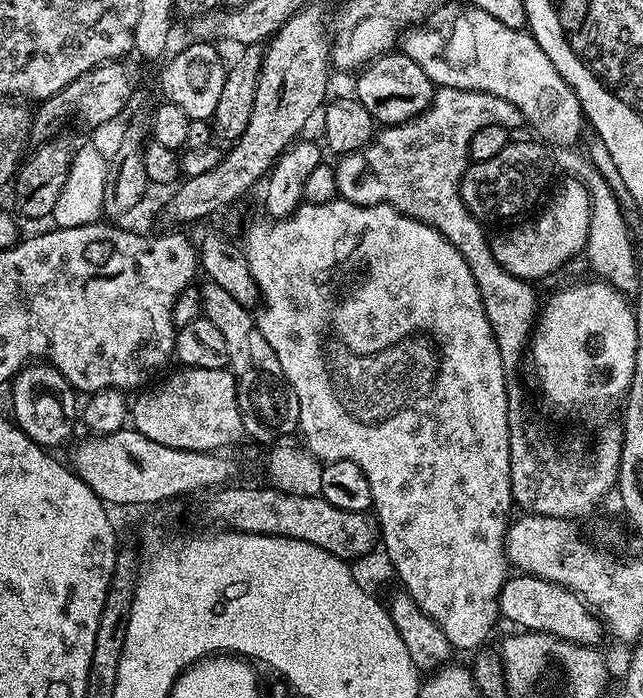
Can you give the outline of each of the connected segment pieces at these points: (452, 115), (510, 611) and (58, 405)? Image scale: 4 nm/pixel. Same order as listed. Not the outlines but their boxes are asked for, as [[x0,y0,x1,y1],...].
[[334,87,538,370],[500,574,606,645],[11,362,78,450]]

